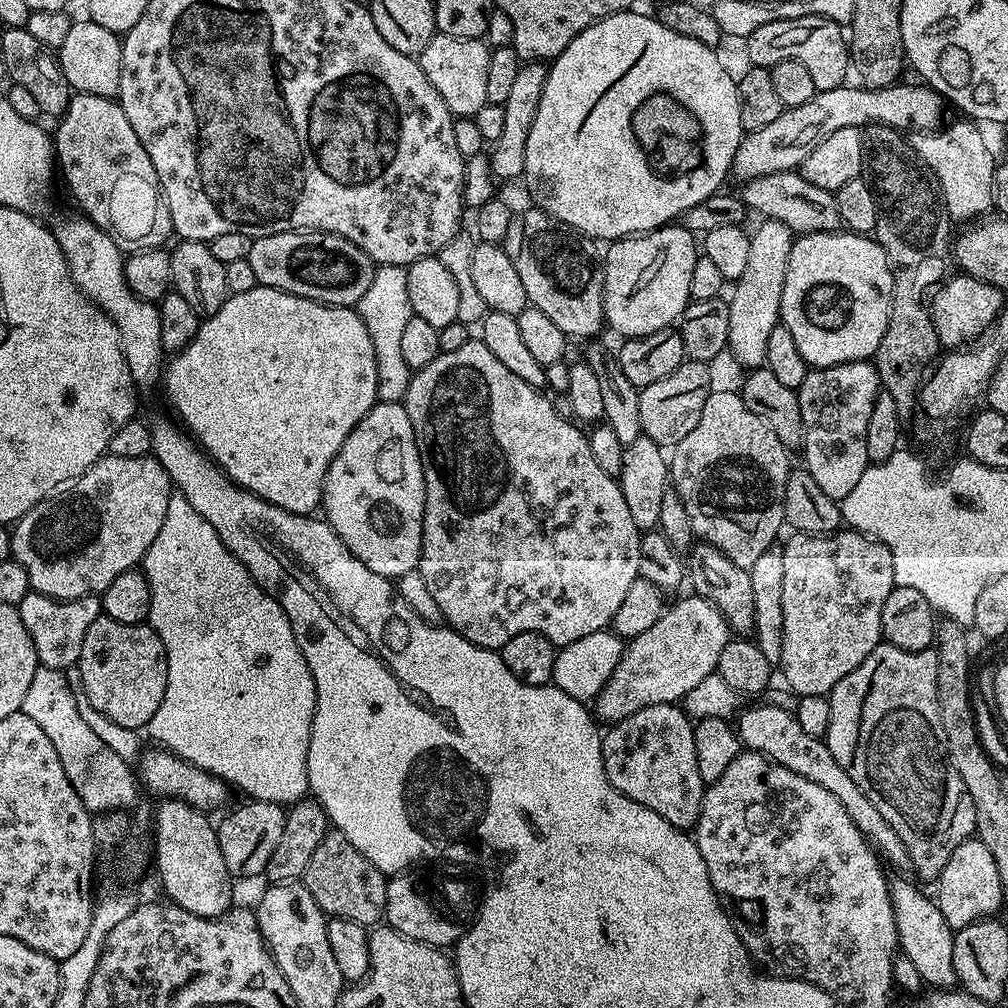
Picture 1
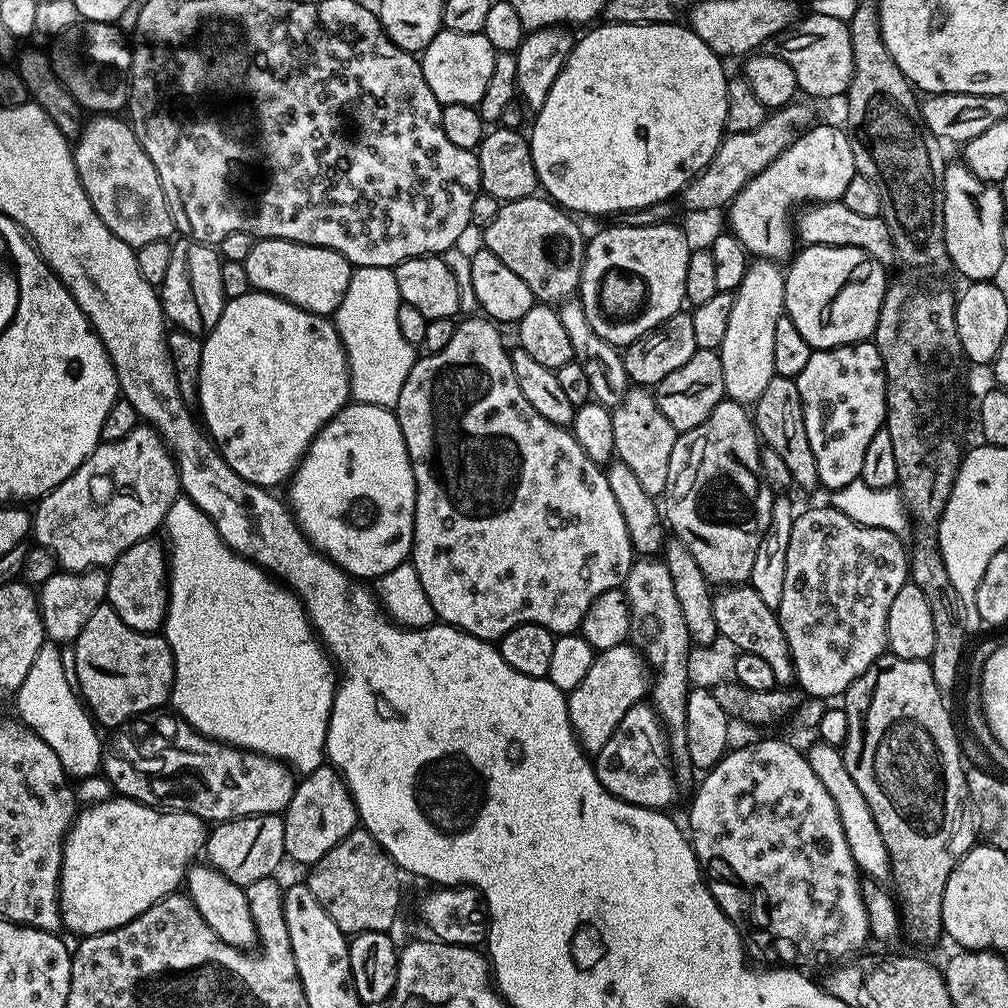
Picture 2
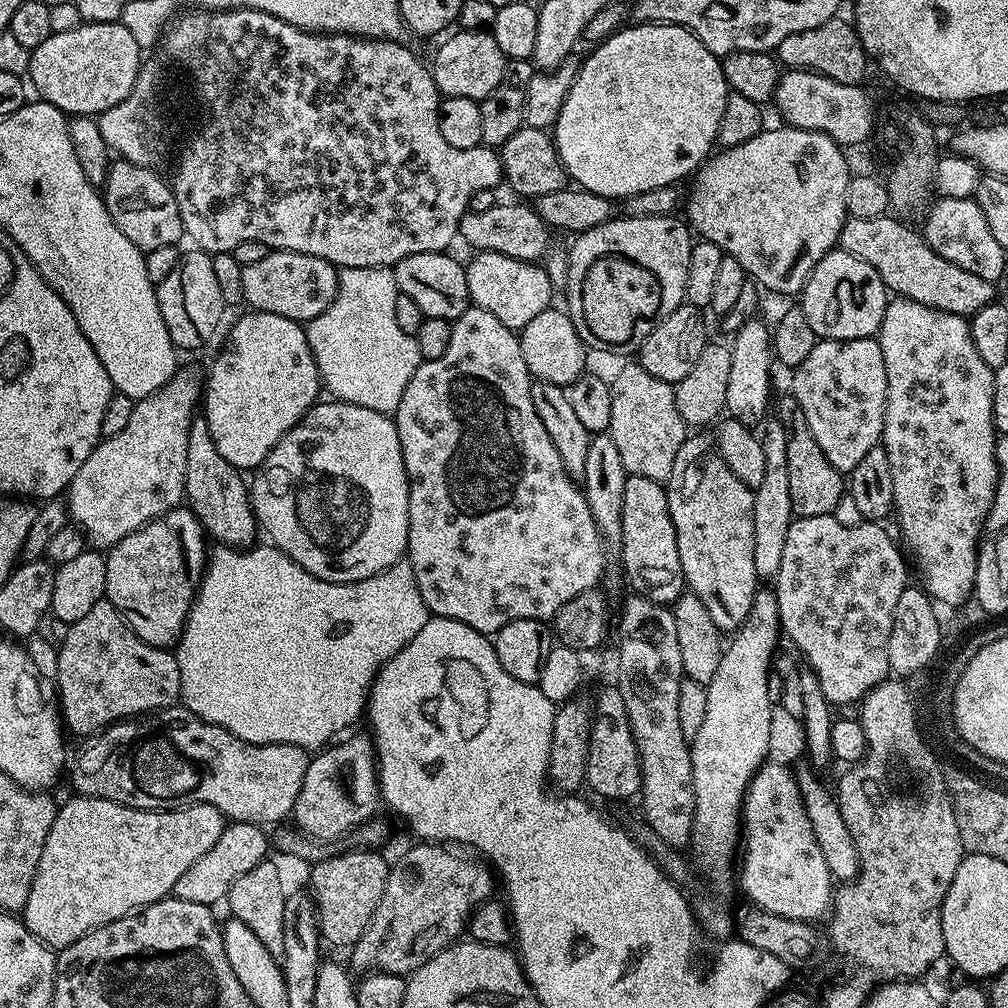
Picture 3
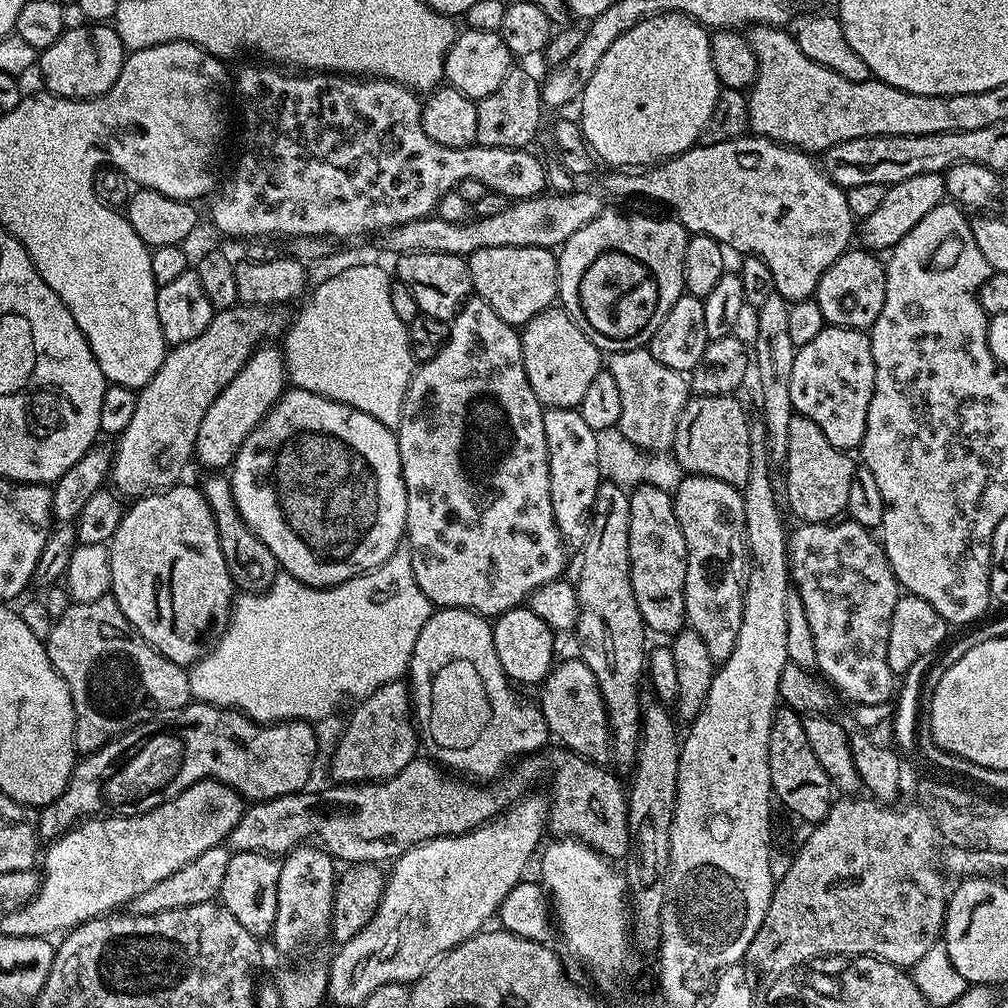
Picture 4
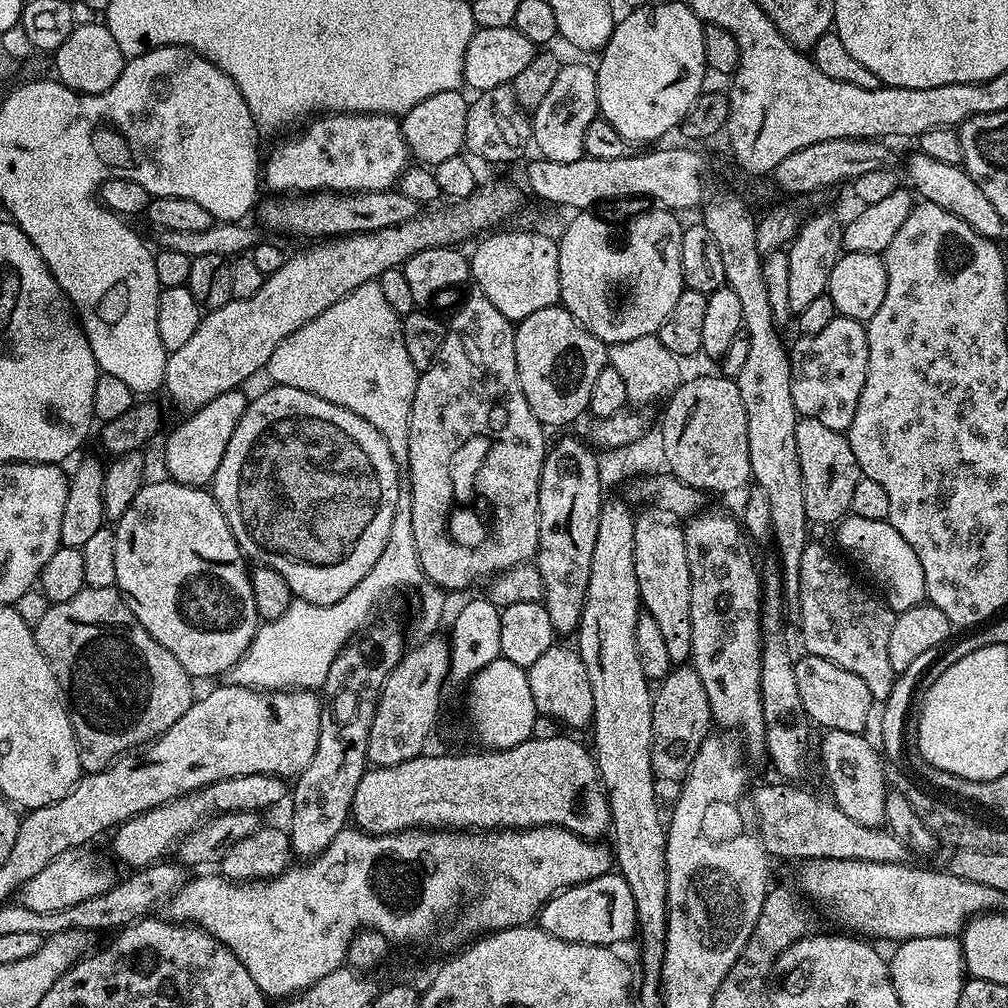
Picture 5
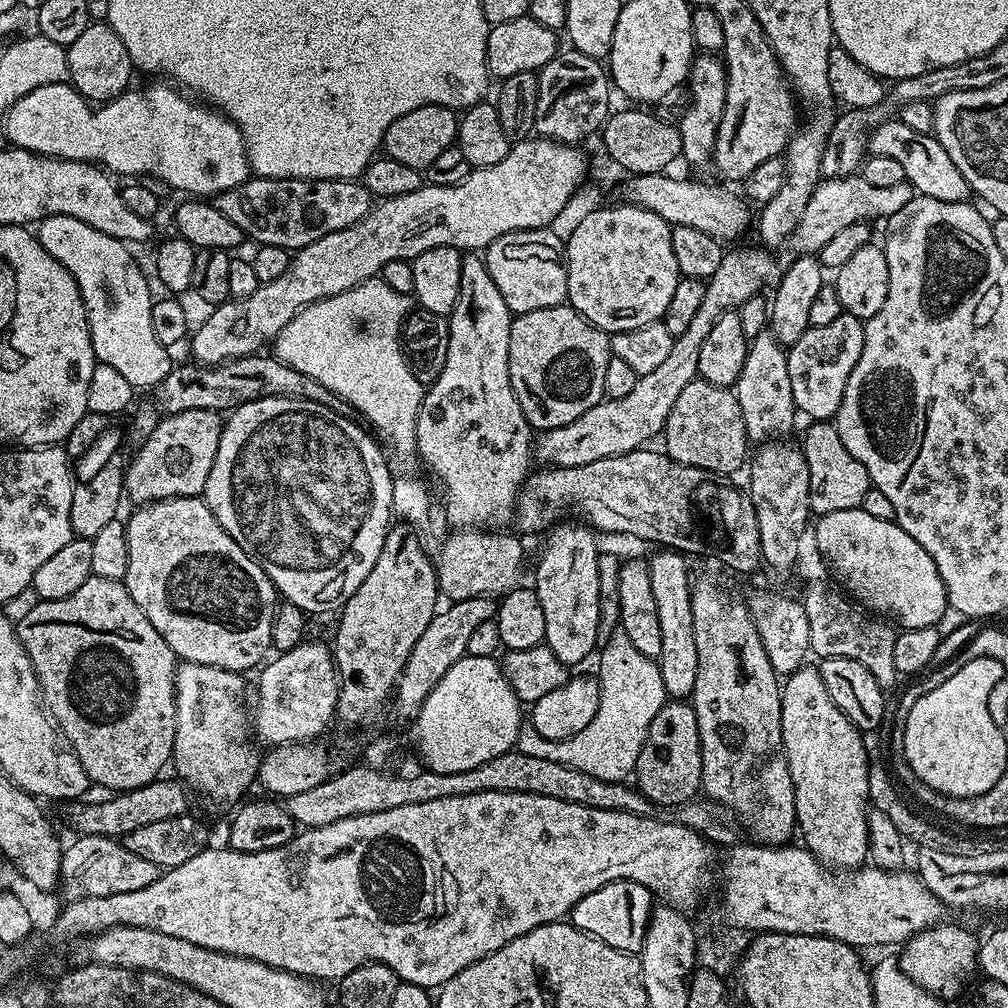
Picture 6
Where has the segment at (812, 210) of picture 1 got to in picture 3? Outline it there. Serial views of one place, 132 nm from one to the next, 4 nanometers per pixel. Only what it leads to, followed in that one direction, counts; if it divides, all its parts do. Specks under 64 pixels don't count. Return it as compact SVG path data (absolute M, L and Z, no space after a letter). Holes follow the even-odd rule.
M892 214L878 218L849 216L840 231L839 251L862 258L866 266L878 270L878 278L888 287L889 293L943 312L970 318L982 310L982 306L997 299L997 285L993 281L978 278L978 274L970 274L970 270L962 270L962 266L942 258L917 229L915 232L904 224L907 223L903 219Z

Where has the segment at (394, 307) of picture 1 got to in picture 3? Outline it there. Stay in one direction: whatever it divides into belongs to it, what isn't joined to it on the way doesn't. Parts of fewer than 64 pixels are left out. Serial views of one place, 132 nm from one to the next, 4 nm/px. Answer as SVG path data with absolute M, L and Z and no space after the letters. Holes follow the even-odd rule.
M391 267L339 269L334 302L306 324L308 345L329 397L385 414L398 410L406 382L414 378L414 370L422 361L416 337L400 329L394 318L397 295L396 274Z

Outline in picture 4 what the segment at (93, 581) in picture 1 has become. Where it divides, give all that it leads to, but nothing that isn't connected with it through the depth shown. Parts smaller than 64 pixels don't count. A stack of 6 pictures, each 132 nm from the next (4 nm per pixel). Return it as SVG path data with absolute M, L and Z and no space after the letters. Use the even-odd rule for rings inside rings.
M237 306L235 308L222 308L213 315L212 321L206 326L202 334L188 342L182 342L176 347L169 347L164 354L162 366L158 366L158 374L150 378L150 382L136 392L136 405L134 418L130 426L121 432L114 444L110 484L121 497L139 498L149 496L151 492L162 492L172 487L181 479L188 459L193 459L198 438L198 426L202 426L202 418L206 418L206 410L230 386L232 379L246 366L246 362L256 353L271 336L279 337L285 331L286 319L283 311L275 307L254 308L251 306Z

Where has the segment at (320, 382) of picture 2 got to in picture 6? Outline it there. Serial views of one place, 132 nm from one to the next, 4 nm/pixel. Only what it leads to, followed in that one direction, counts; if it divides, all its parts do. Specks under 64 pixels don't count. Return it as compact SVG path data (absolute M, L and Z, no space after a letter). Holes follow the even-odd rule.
M186 410L173 416L165 415L158 422L154 434L150 434L150 438L146 438L146 442L135 449L136 457L130 462L129 460L127 461L124 470L124 492L127 499L132 499L133 505L139 506L141 504L153 504L155 500L169 500L175 496L200 496L206 486L206 478L210 478L210 466L214 466L214 454L218 454L218 442L222 438L223 429L224 420L221 413L211 412L210 410Z

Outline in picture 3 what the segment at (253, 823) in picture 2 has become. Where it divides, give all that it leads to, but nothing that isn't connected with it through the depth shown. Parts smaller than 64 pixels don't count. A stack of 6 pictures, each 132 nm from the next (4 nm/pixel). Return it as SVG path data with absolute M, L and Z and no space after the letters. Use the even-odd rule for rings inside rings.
M225 823L218 842L214 842L214 846L210 846L210 850L206 850L206 854L202 854L202 858L198 858L198 862L193 862L182 873L182 878L174 882L172 896L182 902L198 902L209 906L216 906L219 900L221 903L227 897L230 886L234 886L234 882L242 878L246 870L252 870L254 866L269 859L270 836L264 832L267 831L259 824Z

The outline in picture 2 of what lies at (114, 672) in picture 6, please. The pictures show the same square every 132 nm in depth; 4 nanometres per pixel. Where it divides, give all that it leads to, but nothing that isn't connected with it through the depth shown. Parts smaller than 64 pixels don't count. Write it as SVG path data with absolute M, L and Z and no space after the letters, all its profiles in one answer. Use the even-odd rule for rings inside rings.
M108 603L98 606L74 641L74 684L93 721L115 730L125 722L155 713L172 699L174 658L163 635L139 632L118 618Z

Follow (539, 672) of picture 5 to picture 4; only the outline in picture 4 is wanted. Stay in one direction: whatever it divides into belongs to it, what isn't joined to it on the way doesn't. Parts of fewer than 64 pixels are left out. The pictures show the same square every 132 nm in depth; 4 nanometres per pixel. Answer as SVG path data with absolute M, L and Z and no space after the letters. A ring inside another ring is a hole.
M579 658L564 660L561 664L559 661L548 673L539 692L538 707L546 718L551 739L561 740L564 743L561 745L567 751L586 758L591 764L607 765L612 760L612 728L608 724L608 711L604 705L602 690L598 690L598 678L594 678L594 670L590 670L590 666L586 666L586 662Z

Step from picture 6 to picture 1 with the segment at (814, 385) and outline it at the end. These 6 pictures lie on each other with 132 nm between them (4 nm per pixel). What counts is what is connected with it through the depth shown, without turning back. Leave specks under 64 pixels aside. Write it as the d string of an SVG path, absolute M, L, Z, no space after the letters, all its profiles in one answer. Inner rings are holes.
M872 360L858 362L842 362L838 366L825 368L809 367L806 378L802 378L802 386L796 389L798 406L802 410L802 430L804 431L805 468L830 498L844 500L854 490L870 461L866 454L866 425L870 422L870 414L874 410L874 402L881 394L880 375Z

